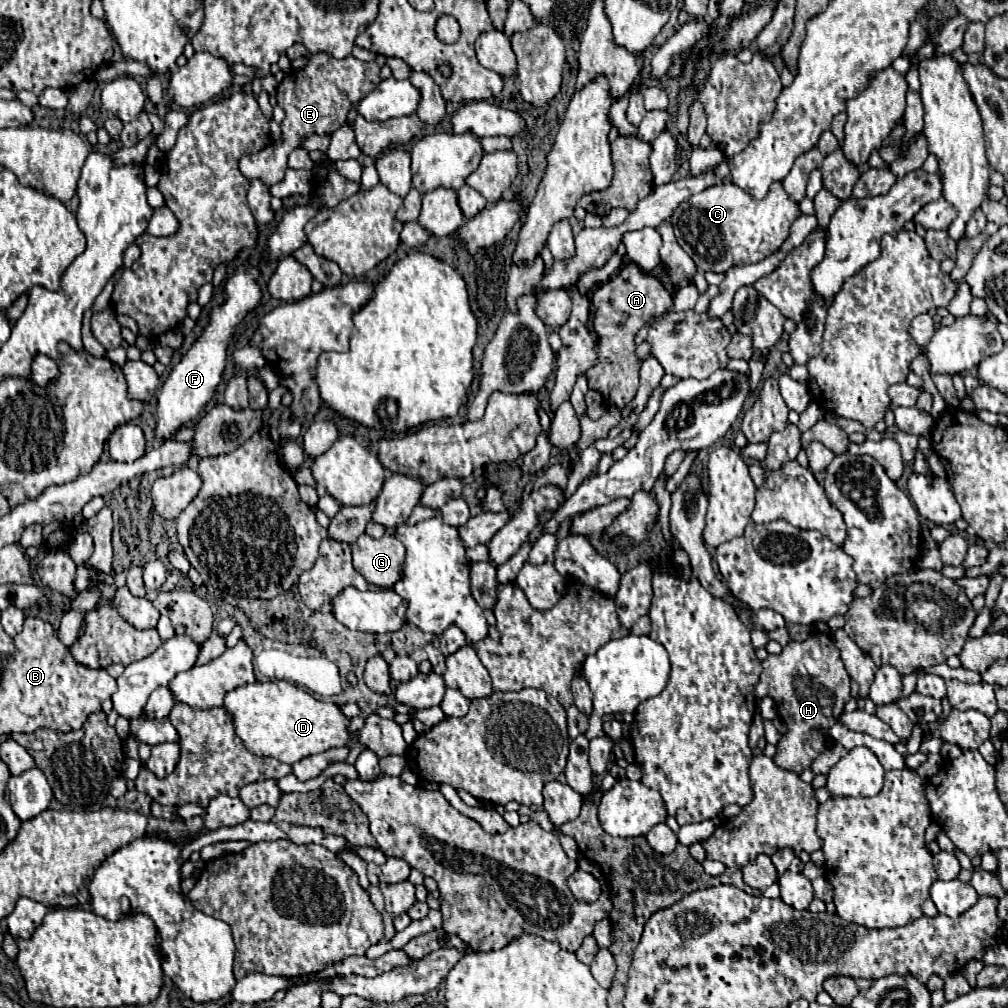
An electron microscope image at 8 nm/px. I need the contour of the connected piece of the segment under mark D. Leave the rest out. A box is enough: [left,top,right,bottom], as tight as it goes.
[224,681,350,765]

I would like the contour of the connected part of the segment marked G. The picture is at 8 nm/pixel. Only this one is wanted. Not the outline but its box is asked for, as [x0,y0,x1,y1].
[352,533,404,589]

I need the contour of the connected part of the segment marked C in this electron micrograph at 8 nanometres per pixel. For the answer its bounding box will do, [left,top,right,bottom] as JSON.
[670,183,798,273]

